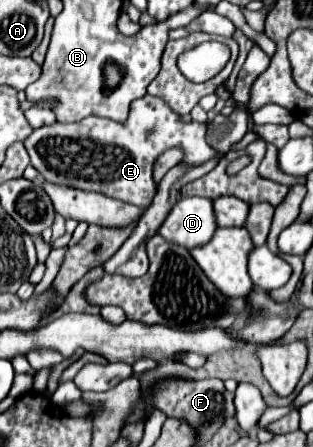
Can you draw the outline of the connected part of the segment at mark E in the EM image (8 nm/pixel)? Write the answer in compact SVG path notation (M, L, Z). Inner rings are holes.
M151 95L133 101L129 117L123 123L105 117L85 117L77 123L53 123L39 127L29 139L25 139L31 165L45 177L45 181L81 191L95 191L133 203L141 209L151 207L157 193L157 183L153 179L157 157L173 147L185 151L187 167L223 157L223 153L205 141L205 125L195 121L181 123L177 113Z

